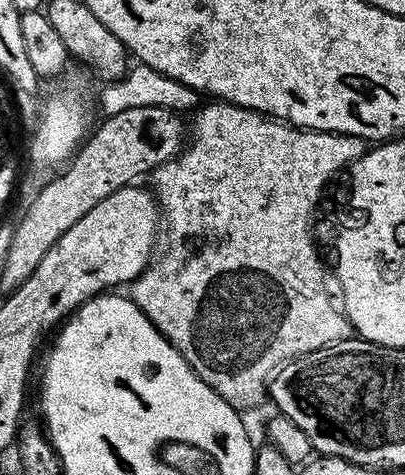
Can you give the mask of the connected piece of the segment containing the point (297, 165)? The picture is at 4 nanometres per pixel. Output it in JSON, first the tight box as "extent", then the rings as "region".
{"extent":[130,101,366,412],"region":[[[209,101],[201,105],[191,115],[190,137],[176,157],[162,164],[150,175],[150,189],[156,196],[156,205],[160,207],[163,225],[168,225],[168,243],[164,251],[157,253],[148,266],[130,284],[130,297],[135,306],[158,328],[158,332],[190,364],[190,368],[206,383],[226,404],[236,410],[247,412],[260,401],[265,401],[270,379],[285,362],[300,358],[318,348],[332,346],[353,337],[354,331],[343,309],[332,303],[328,295],[328,286],[324,283],[324,266],[320,263],[321,251],[314,241],[314,215],[318,203],[328,185],[345,166],[349,166],[366,149],[364,139],[349,134],[331,134],[321,130],[301,130],[271,116],[259,114],[257,110],[244,110],[241,106],[232,106],[229,102]]]}

